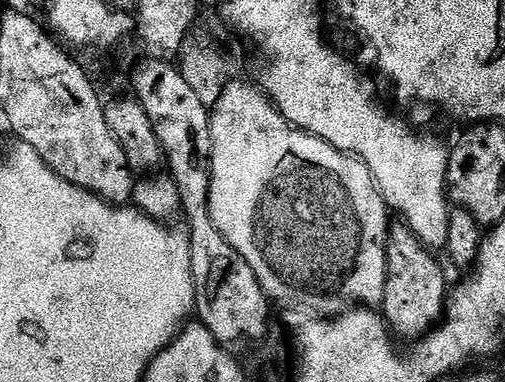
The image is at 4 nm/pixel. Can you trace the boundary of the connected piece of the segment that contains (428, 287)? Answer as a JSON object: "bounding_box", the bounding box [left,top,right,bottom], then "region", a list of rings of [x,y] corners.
{"bounding_box":[382,218,450,342],"region":[[[396,218],[388,226],[388,277],[384,287],[384,303],[382,315],[388,321],[393,337],[401,341],[415,342],[428,335],[437,324],[441,323],[446,312],[446,297],[450,292],[450,284],[444,281],[444,272],[435,260],[433,249],[428,248],[409,230],[403,220]]]}

